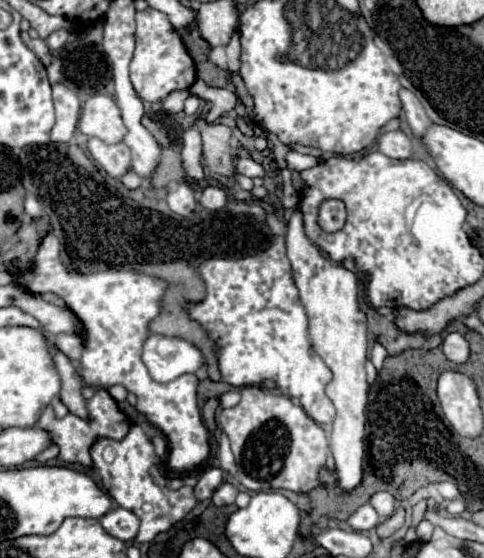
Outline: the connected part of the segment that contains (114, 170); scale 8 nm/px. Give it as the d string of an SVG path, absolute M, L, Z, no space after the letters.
M90 138L88 150L92 158L114 178L120 178L130 168L130 148L124 142L104 144L98 138Z

